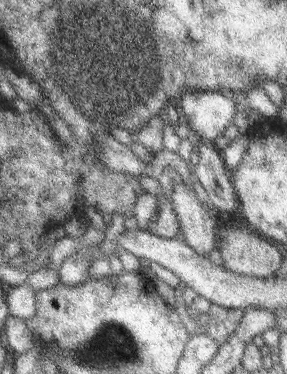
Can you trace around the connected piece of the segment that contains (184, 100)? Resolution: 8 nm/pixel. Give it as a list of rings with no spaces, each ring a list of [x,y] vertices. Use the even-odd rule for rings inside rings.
[[[206,90],[180,92],[177,104],[175,118],[182,120],[192,134],[197,134],[204,143],[209,144],[223,136],[237,112],[229,94]]]

